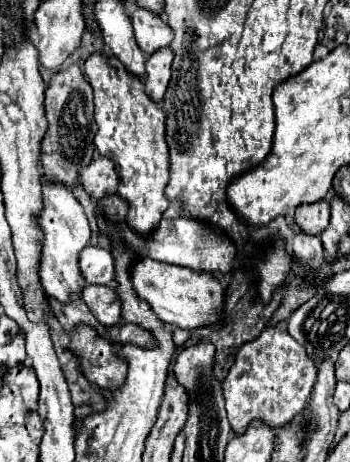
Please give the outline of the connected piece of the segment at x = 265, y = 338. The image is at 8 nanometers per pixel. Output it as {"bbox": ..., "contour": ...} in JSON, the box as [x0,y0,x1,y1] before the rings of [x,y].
{"bbox":[223,322,317,434],"contour":[[[279,322],[273,328],[265,328],[257,340],[247,342],[239,348],[235,356],[235,364],[231,366],[227,378],[223,380],[225,410],[227,410],[227,418],[229,418],[233,432],[243,434],[249,422],[253,420],[261,420],[263,424],[269,424],[269,428],[281,428],[289,424],[307,406],[307,400],[315,384],[315,376],[317,376],[317,370],[315,370],[313,360],[309,360],[309,356],[305,354],[305,348],[289,336],[285,322]]]}

